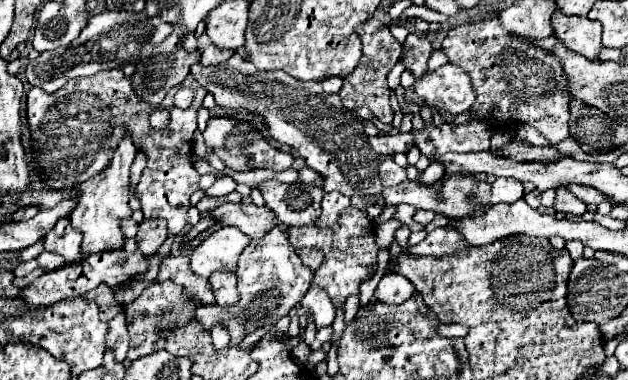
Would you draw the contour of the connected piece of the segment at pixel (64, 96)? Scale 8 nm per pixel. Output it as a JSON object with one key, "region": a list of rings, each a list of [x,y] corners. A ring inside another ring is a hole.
{"region":[[[122,69],[100,71],[92,77],[72,79],[56,93],[46,93],[40,87],[32,87],[28,91],[26,115],[40,179],[46,181],[48,189],[52,191],[72,189],[88,181],[90,177],[98,175],[100,169],[110,165],[112,151],[118,147],[126,131],[132,131],[130,137],[136,149],[146,155],[146,167],[142,171],[140,183],[134,189],[134,195],[140,199],[146,219],[166,219],[168,233],[178,235],[187,223],[190,195],[199,189],[200,174],[194,169],[190,157],[194,149],[192,137],[198,127],[196,113],[206,97],[206,89],[200,87],[192,75],[188,75],[180,87],[194,89],[194,101],[188,109],[174,107],[172,99],[176,89],[172,89],[168,95],[170,125],[162,131],[154,131],[150,127],[148,117],[154,111],[154,105],[138,99],[130,77],[126,77]],[[100,151],[106,151],[104,159],[100,157]]]}

